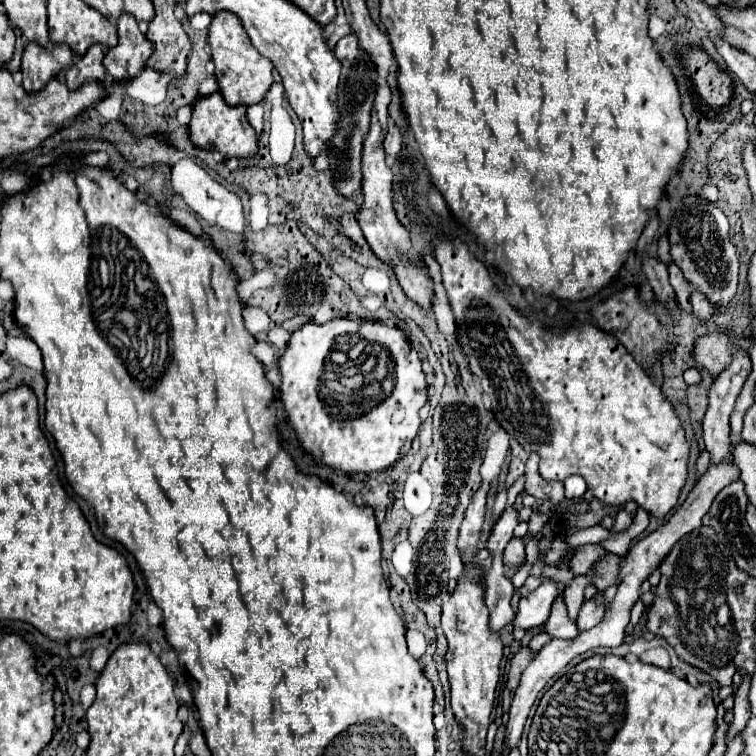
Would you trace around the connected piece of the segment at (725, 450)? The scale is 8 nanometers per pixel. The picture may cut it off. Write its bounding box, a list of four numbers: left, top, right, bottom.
[703,353,751,463]

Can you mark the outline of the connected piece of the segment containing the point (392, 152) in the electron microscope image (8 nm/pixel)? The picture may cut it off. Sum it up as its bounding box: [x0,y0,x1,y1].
[385,125,401,159]

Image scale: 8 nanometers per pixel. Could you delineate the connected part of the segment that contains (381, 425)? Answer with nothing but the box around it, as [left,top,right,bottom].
[279,319,427,473]

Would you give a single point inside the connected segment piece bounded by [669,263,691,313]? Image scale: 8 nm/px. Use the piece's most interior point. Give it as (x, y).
(682, 290)

